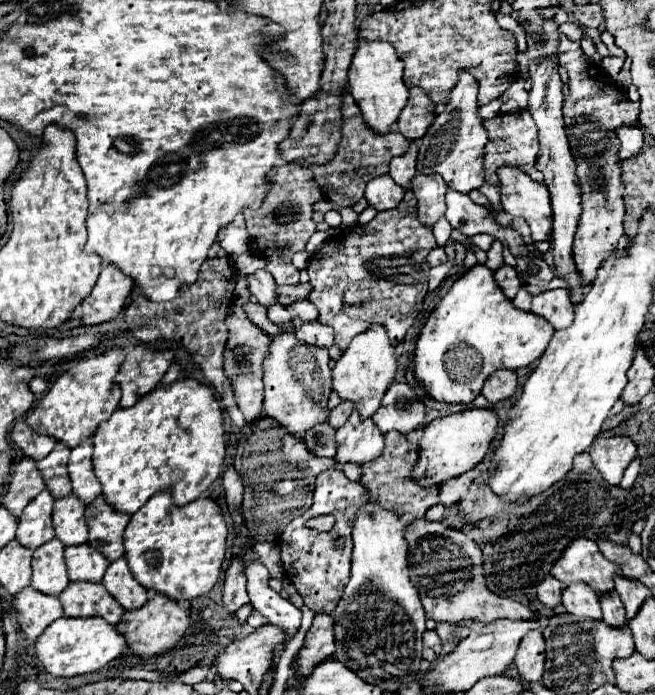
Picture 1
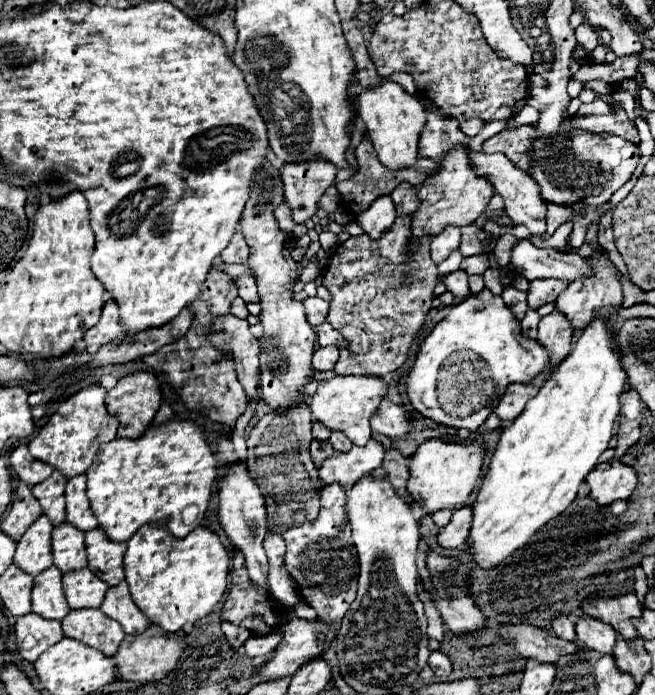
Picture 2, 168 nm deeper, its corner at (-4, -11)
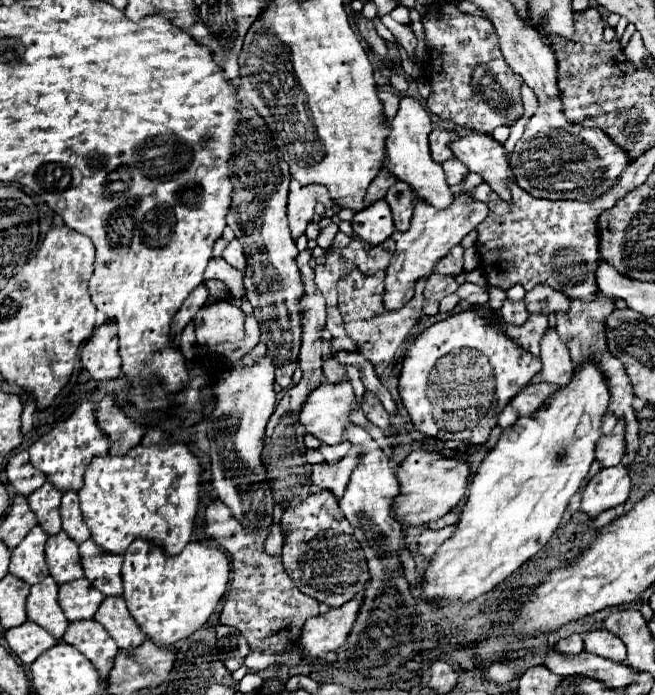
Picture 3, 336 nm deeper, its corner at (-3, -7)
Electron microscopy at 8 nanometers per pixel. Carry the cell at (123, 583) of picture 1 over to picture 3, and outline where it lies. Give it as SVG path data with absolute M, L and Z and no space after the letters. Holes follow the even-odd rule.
M106 597L94 619L108 631L118 649L134 649L146 641L146 635L142 635L140 627L132 621L122 597Z

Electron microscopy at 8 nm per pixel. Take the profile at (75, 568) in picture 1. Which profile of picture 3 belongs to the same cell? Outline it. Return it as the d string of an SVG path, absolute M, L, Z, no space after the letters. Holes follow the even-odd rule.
M78 579L74 583L66 583L60 587L58 603L70 623L92 619L98 611L104 595L90 587L88 579Z

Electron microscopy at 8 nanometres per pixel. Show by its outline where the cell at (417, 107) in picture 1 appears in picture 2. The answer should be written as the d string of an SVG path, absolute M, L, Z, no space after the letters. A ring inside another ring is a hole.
M425 107L425 113L427 113L427 123L419 137L419 155L429 157L433 161L439 161L439 155L447 153L455 143L463 143L471 151L481 151L481 143L485 139L507 129L507 121L495 121L495 123L489 123L479 135L467 137L459 129L459 123L455 119L441 117L433 107Z

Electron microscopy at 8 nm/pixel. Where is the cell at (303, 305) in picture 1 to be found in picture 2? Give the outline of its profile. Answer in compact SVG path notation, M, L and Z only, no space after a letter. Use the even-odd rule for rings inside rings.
M327 321L317 325L317 343L319 345L341 345L343 337L339 335L339 331L335 331Z

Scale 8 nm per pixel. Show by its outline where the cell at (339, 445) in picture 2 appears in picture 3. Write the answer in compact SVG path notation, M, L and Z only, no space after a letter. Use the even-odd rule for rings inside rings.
M348 441L342 442L332 447L326 447L326 445L320 445L320 453L324 455L324 461L326 463L338 463L340 459L344 459L346 455L350 454L351 449L355 447Z

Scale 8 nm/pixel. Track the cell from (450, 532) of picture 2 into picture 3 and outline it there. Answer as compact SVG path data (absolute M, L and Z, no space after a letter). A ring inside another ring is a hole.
M451 525L439 530L424 529L420 533L420 541L418 541L418 547L420 547L420 553L430 559L432 553L436 553L436 549L440 547L440 543L444 543L446 539L450 538L454 531L456 530L456 525Z

